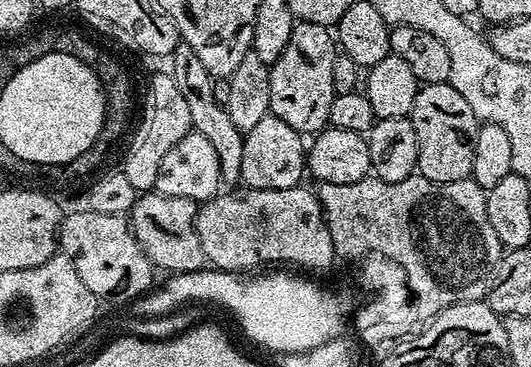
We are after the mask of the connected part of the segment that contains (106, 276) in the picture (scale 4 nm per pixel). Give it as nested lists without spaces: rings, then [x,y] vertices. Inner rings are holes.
[[[87,208],[76,210],[73,214],[65,213],[60,224],[58,246],[74,264],[74,268],[78,268],[78,276],[82,276],[82,284],[86,284],[86,288],[90,288],[90,292],[94,292],[97,299],[117,298],[120,304],[124,304],[153,289],[154,267],[152,261],[142,252],[138,240],[132,234],[129,219],[125,215],[103,214]]]

